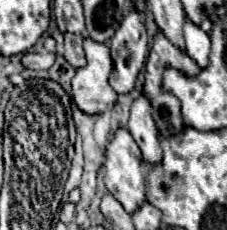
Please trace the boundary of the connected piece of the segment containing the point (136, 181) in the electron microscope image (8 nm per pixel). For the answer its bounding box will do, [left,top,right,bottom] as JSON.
[104,128,146,214]

